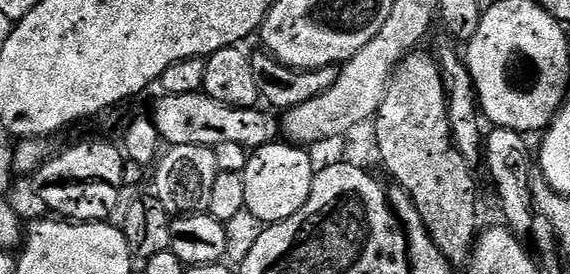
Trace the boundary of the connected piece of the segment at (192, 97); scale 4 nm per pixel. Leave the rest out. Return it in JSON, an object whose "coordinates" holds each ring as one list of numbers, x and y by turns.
{"coordinates":[[202,91,172,97,163,95,160,98,155,105,153,120,160,138,168,146,205,145,214,147,221,143,241,143,241,147,254,151,263,145,276,144,280,140,280,118,266,108,246,109,217,103,217,99,213,99,208,93]]}

